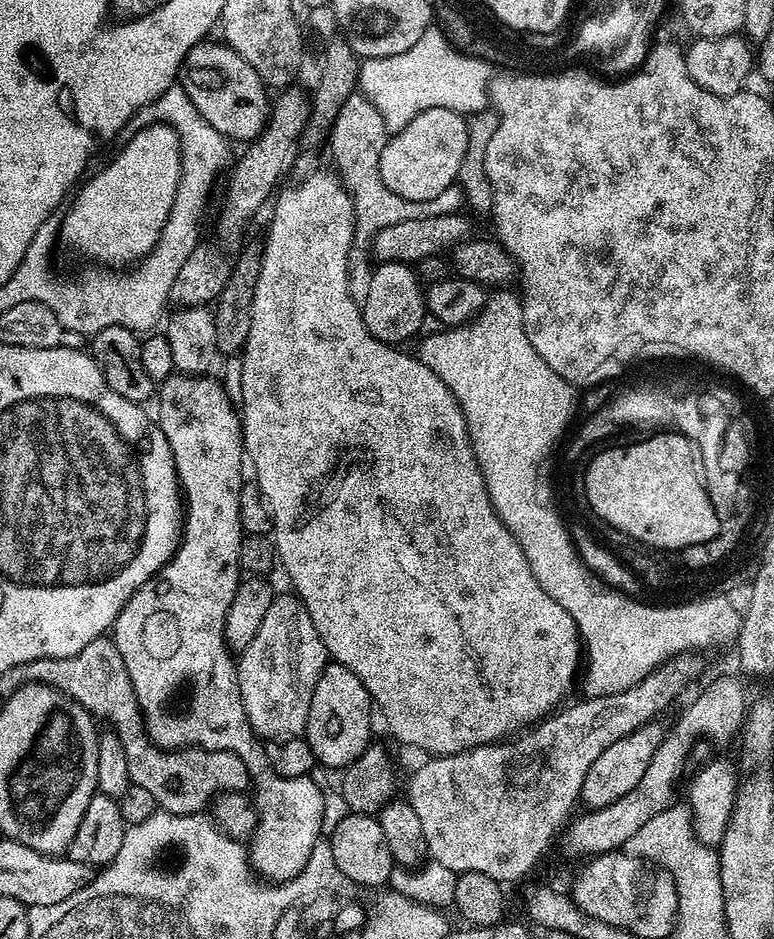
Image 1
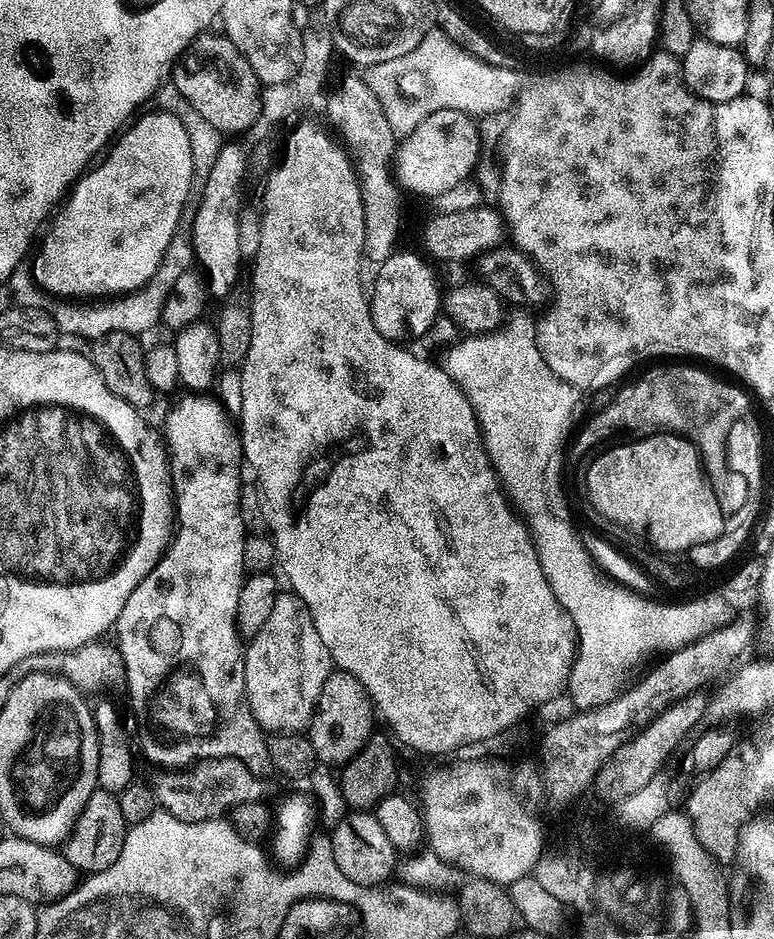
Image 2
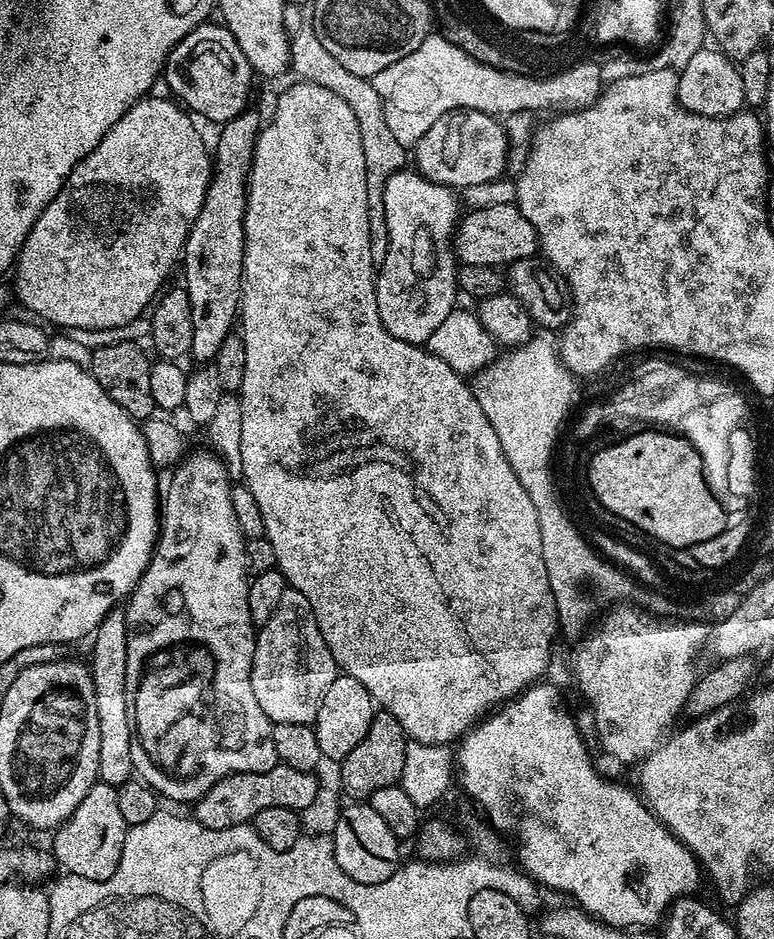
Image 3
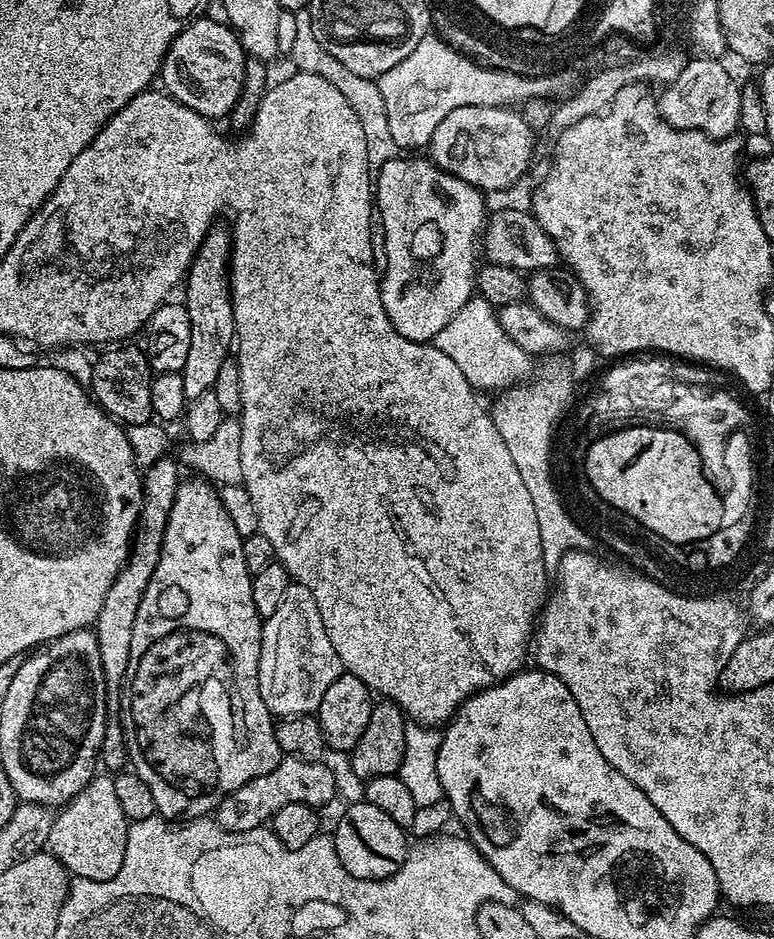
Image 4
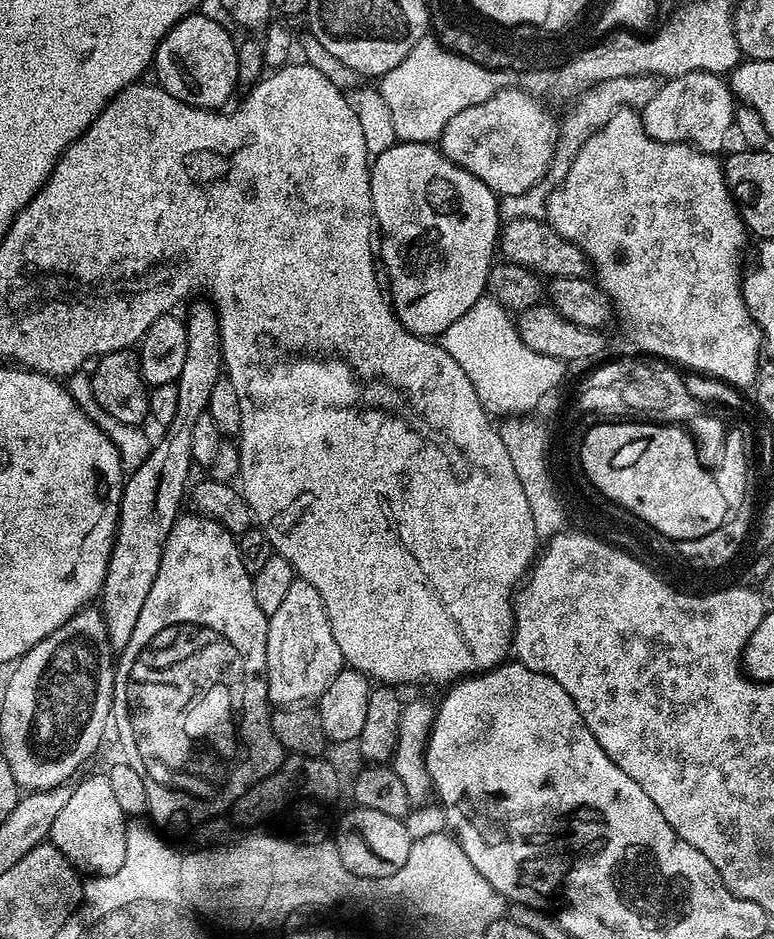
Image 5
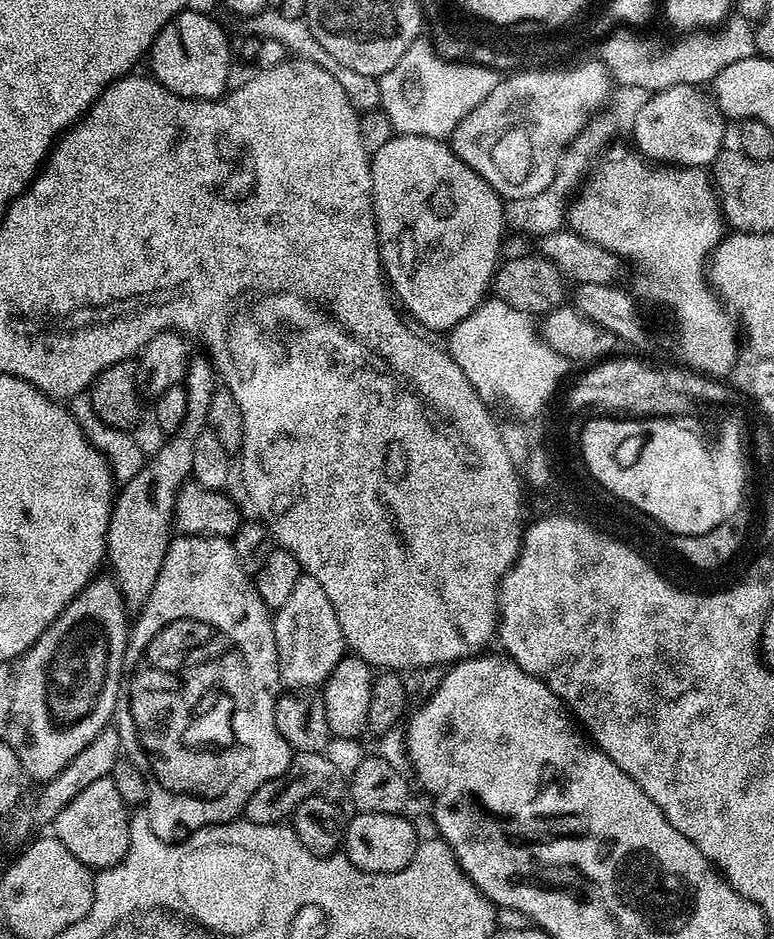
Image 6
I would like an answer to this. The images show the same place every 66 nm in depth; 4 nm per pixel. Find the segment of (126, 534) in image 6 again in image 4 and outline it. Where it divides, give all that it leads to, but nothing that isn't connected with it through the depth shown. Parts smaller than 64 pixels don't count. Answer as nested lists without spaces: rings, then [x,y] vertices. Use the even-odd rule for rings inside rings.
[[[209,229],[196,250],[192,264],[184,279],[183,304],[190,319],[190,350],[186,354],[186,366],[179,372],[184,387],[185,401],[191,402],[211,391],[222,362],[230,357],[230,349],[236,338],[231,297],[230,265],[231,235],[227,229]],[[168,459],[156,460],[143,473],[140,517],[136,519],[136,530],[132,537],[132,546],[128,549],[128,560],[114,578],[110,590],[106,590],[102,610],[98,610],[98,618],[94,625],[98,658],[102,660],[102,670],[109,690],[108,702],[112,706],[119,705],[122,700],[120,691],[124,683],[126,666],[130,666],[130,638],[134,638],[134,618],[138,618],[142,594],[146,594],[146,586],[150,584],[154,566],[158,566],[166,534],[166,522],[170,518],[170,506],[174,504],[174,494],[182,479],[182,473],[176,469],[177,461]]]

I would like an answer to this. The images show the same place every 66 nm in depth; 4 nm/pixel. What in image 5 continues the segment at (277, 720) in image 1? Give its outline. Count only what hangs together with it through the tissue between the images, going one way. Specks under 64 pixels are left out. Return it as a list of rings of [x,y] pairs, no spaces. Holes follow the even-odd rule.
[[[296,579],[290,586],[290,594],[286,594],[286,598],[282,601],[282,606],[278,606],[278,610],[274,610],[274,614],[268,618],[268,633],[266,634],[266,666],[268,667],[268,699],[276,706],[304,706],[309,702],[319,701],[322,694],[326,694],[326,686],[330,686],[330,682],[334,682],[334,678],[338,678],[338,674],[346,666],[346,661],[342,650],[338,650],[338,642],[334,642],[334,633],[330,630],[330,618],[324,609],[322,598],[318,594],[318,590],[314,586],[310,586],[310,582],[302,579]]]

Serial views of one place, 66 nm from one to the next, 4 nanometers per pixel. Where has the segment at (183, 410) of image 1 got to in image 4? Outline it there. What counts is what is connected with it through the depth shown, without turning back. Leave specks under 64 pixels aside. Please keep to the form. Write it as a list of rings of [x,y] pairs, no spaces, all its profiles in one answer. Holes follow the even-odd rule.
[[[181,479],[174,494],[174,504],[170,506],[170,518],[166,522],[162,554],[158,558],[158,566],[154,566],[146,594],[142,594],[138,618],[134,618],[134,638],[130,638],[130,666],[126,666],[122,685],[122,720],[128,759],[142,782],[150,786],[157,813],[169,822],[192,822],[207,817],[220,805],[227,793],[238,790],[238,786],[250,782],[255,776],[270,774],[270,770],[274,770],[274,766],[278,766],[282,759],[276,741],[274,717],[268,711],[266,702],[262,702],[262,694],[258,690],[258,658],[262,650],[264,625],[258,610],[254,610],[252,573],[246,570],[246,558],[242,558],[244,537],[238,534],[238,530],[234,530],[234,522],[230,522],[230,514],[226,514],[226,506],[222,506],[219,491],[209,481],[195,479]]]

